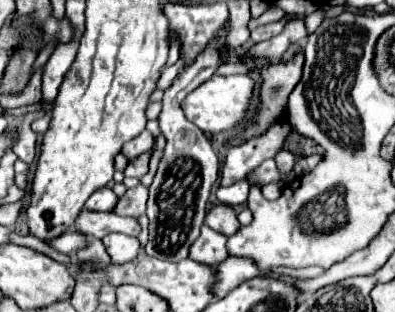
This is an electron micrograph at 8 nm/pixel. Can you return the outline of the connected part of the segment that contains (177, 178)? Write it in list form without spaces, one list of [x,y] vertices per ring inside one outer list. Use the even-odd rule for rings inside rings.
[[[227,20],[217,30],[213,40],[209,40],[209,46],[205,48],[205,52],[201,52],[201,56],[197,56],[197,60],[193,60],[193,64],[189,64],[175,78],[175,82],[165,90],[165,96],[163,96],[159,128],[167,144],[163,148],[163,156],[161,156],[157,174],[153,178],[153,184],[149,186],[149,202],[147,202],[149,242],[145,246],[145,252],[159,260],[181,262],[189,256],[189,246],[199,236],[199,228],[205,218],[205,208],[207,208],[211,188],[219,178],[219,162],[215,152],[211,150],[207,136],[195,124],[191,124],[185,118],[185,114],[181,114],[179,104],[191,90],[195,90],[205,80],[209,80],[221,66],[221,50],[227,48],[229,28],[231,24]]]

